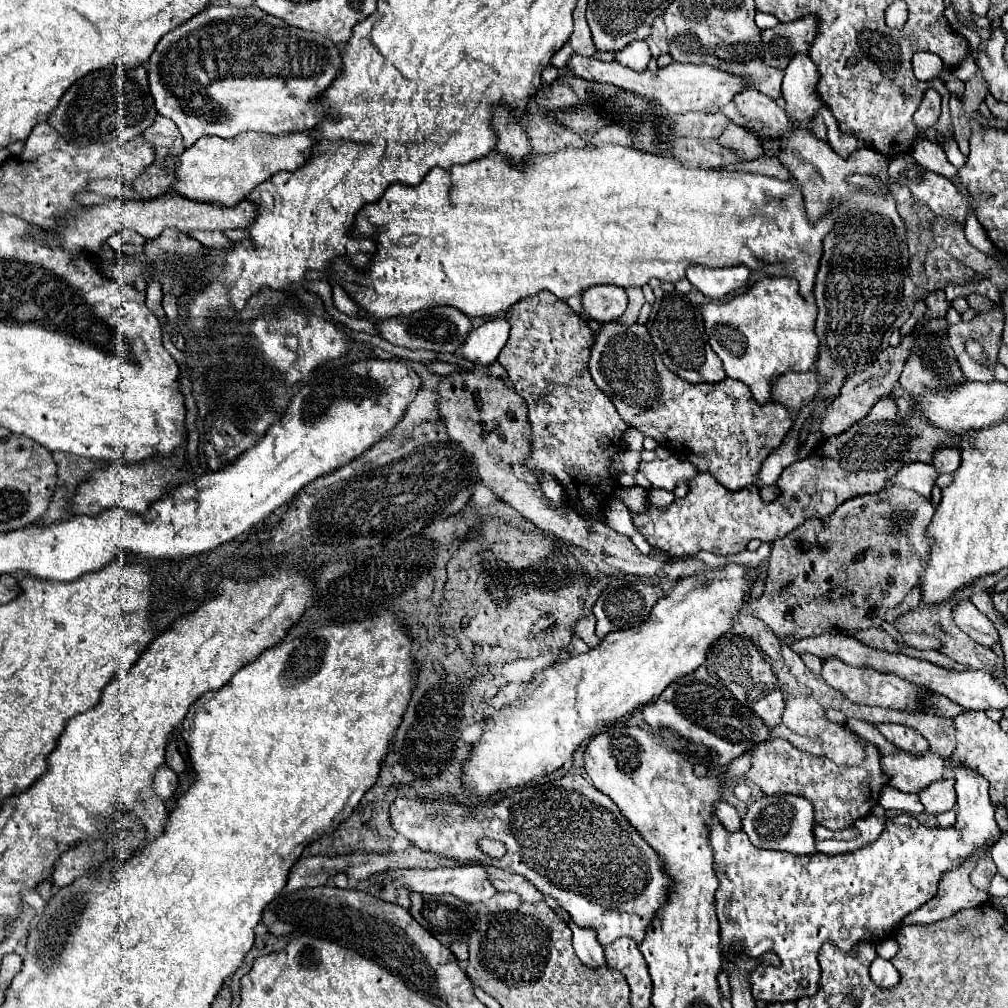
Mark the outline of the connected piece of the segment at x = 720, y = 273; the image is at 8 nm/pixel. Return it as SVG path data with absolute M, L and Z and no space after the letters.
M700 265L688 267L688 281L710 299L724 299L724 295L734 293L744 287L750 277L750 269L744 265L728 267L728 269L706 269Z

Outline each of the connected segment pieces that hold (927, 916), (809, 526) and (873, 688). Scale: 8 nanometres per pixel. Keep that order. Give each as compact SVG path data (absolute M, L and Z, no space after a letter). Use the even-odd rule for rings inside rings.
M990 845L980 847L974 855L962 861L956 869L950 869L942 875L940 885L938 885L938 895L930 899L926 905L922 905L918 911L912 915L906 915L900 925L910 925L910 923L934 923L946 917L952 917L954 913L970 907L978 907L988 901L988 895L984 891L978 891L970 883L970 873L974 871L978 859L984 859L988 855Z
M888 487L888 489L882 489L880 493L870 493L870 495L860 495L860 497L854 497L846 503L842 503L832 515L828 517L822 517L822 519L808 519L804 521L800 527L796 527L790 535L782 537L782 539L776 539L774 545L772 545L772 555L770 555L770 561L768 561L768 577L766 577L766 589L762 593L760 599L752 599L748 597L746 601L746 607L748 611L762 619L776 635L780 641L784 643L794 643L798 639L804 639L804 637L812 637L812 635L822 635L822 633L844 633L844 635L854 635L856 631L864 631L864 629L870 629L870 627L880 627L882 621L884 621L884 615L888 609L896 609L902 599L908 595L908 591L918 585L918 577L922 573L922 561L928 559L928 551L930 551L930 541L928 537L924 535L926 533L926 527L930 525L932 521L932 515L934 515L934 505L930 503L930 499L910 491L910 489L904 489L904 487ZM878 519L886 521L884 525L884 531L888 531L890 535L886 535L886 539L878 541L876 537L876 523Z
M826 659L822 665L822 677L824 681L842 691L850 701L860 703L860 705L878 705L878 707L888 707L888 709L898 709L898 711L918 711L918 691L910 681L904 681L892 673L878 673L874 669L864 669L864 667L850 667L844 665L838 659Z

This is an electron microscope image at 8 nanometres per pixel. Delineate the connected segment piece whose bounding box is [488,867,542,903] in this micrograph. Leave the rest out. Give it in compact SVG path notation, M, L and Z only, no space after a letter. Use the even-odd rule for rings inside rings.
M488 867L488 873L490 873L490 881L496 887L496 891L514 891L522 897L522 901L528 901L528 903L536 903L542 899L542 893L536 891L520 875L510 875L510 873L496 869L496 867Z

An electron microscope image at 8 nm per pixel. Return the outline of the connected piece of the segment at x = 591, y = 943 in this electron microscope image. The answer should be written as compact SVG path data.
M570 923L570 929L572 929L572 945L574 945L574 951L580 957L580 961L590 969L606 967L604 949L596 941L594 931L580 929L580 927L576 927L576 923Z

